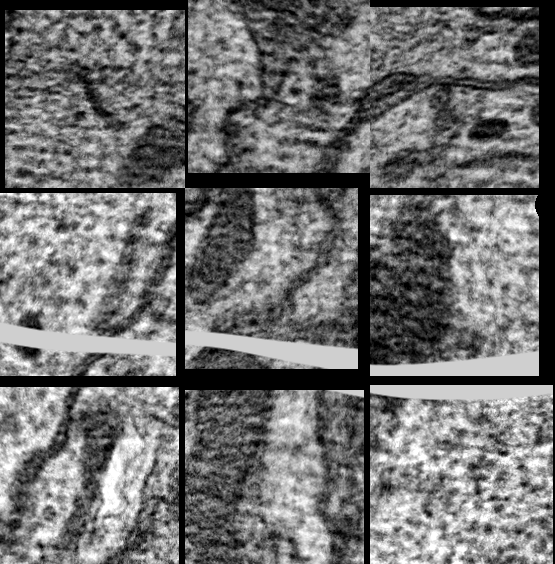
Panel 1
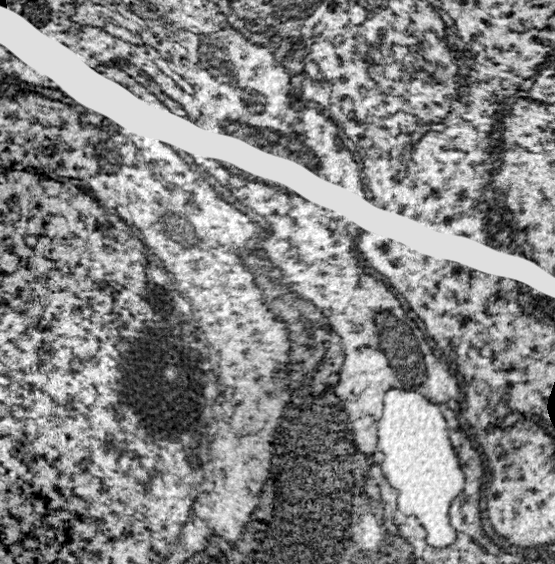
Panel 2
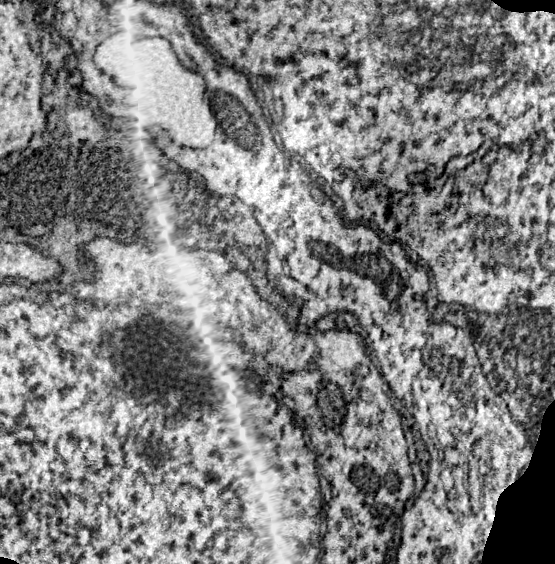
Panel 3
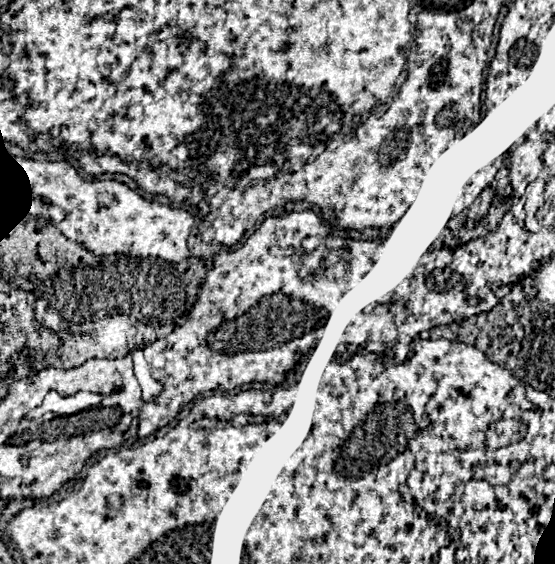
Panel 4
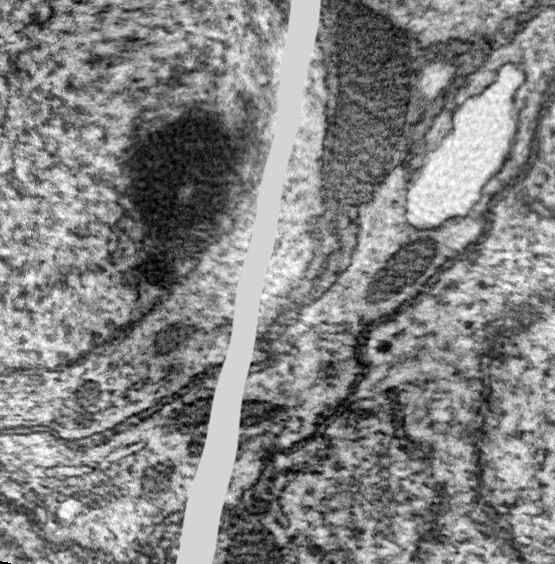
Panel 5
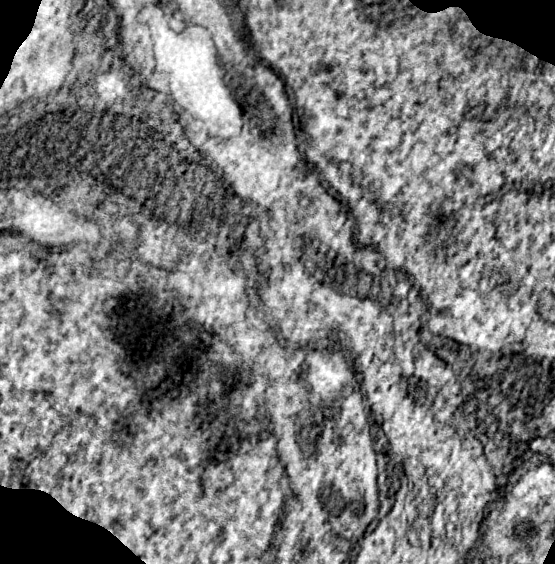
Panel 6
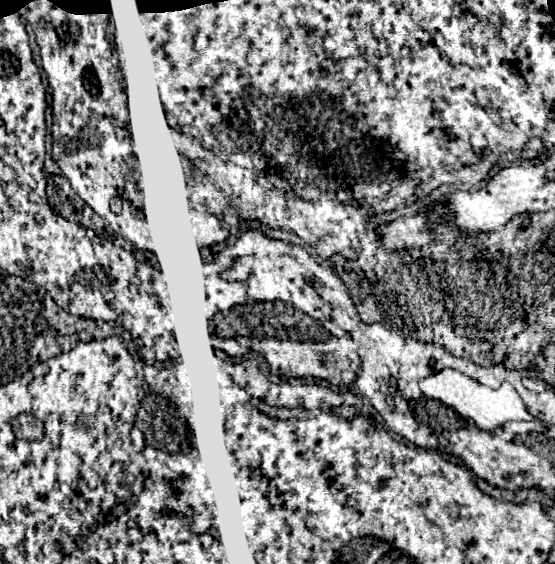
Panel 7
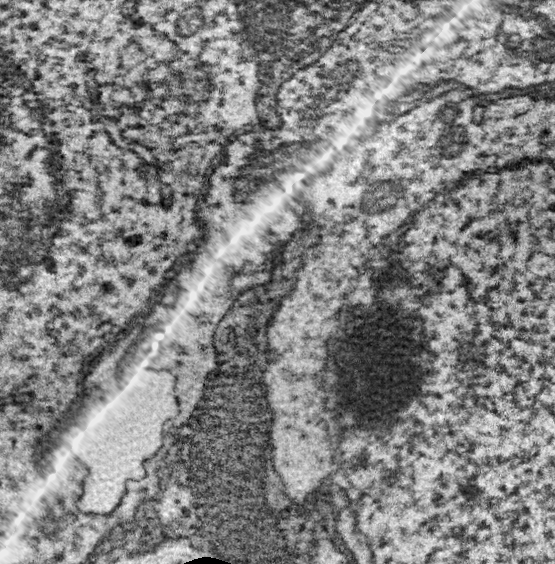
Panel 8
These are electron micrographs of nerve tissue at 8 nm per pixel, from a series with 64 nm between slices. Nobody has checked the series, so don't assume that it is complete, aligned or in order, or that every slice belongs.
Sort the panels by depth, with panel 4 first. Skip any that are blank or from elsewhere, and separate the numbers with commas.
4, 1, 7, 6, 3, 8, 2, 5

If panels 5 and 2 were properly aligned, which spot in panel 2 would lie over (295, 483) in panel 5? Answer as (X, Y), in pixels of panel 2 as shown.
(325, 67)

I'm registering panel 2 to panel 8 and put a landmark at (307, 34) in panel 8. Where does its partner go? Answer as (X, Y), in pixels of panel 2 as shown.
(255, 14)

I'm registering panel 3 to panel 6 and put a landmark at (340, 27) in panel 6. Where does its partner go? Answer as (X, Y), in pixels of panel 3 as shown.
(295, 14)

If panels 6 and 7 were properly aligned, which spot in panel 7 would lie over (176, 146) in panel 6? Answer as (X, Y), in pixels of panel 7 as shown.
(450, 330)

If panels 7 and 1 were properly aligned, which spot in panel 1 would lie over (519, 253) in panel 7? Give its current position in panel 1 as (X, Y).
(239, 532)

